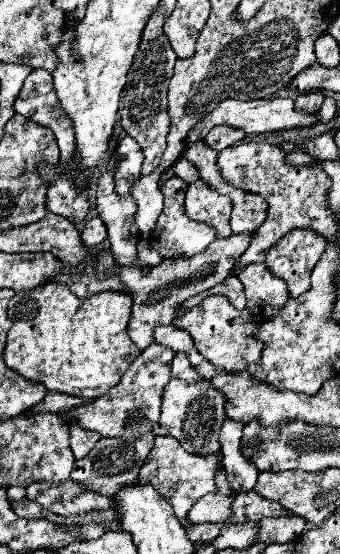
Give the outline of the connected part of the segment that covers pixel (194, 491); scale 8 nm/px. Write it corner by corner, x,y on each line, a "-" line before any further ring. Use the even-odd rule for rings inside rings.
157,436
155,446
145,460
141,472
139,472
139,482
141,484
151,484
163,498
169,500
169,504
175,508
177,518
181,520
183,526
191,524
188,519
188,512
191,506
205,494
215,490
215,470
217,470
217,458
215,456
195,456
187,454
179,440
171,436

